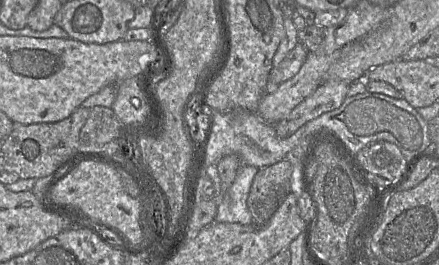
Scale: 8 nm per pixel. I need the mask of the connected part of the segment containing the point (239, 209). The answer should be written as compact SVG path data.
M250 165L241 166L233 184L218 200L216 222L252 224L252 216L247 207L247 198L258 169Z

